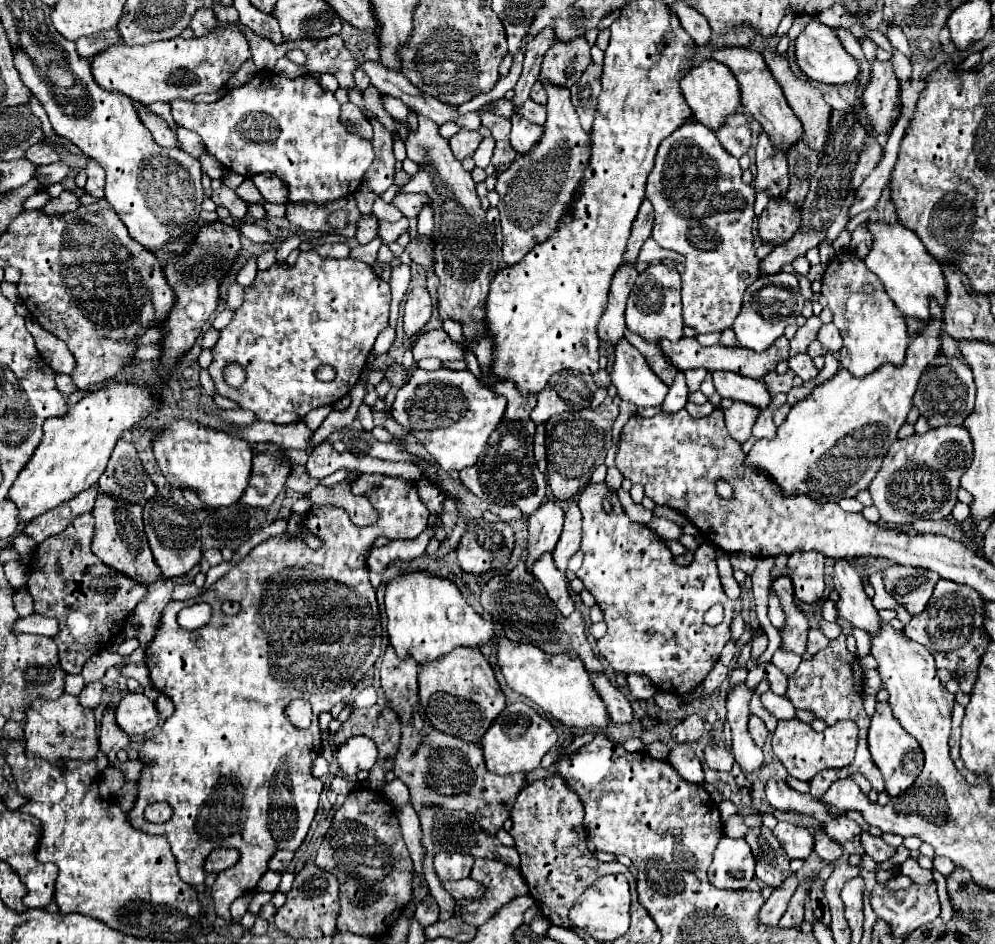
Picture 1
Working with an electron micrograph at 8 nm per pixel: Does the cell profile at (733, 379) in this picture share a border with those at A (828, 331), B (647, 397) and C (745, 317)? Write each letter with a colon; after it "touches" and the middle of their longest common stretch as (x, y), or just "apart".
A: apart
B: apart
C: apart

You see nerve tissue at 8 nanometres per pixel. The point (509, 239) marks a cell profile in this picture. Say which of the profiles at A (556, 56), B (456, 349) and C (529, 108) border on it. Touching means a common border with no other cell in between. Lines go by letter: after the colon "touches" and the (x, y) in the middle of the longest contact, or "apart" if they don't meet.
A: touches (555, 84)
B: apart
C: touches (545, 115)

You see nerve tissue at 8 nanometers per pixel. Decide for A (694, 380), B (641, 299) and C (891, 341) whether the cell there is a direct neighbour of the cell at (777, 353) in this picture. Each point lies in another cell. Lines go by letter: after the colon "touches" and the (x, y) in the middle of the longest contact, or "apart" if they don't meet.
A: touches (697, 368)
B: touches (671, 340)
C: apart

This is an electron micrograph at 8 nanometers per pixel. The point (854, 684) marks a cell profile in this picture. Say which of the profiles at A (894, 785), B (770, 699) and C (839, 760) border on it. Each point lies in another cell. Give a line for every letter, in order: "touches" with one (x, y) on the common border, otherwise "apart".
A: touches (872, 757)
B: touches (790, 701)
C: touches (857, 736)

